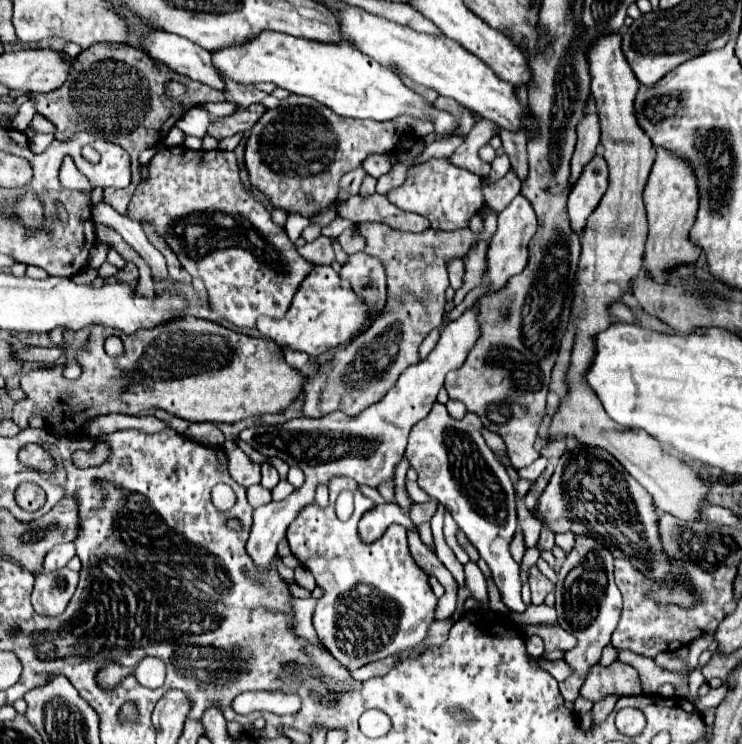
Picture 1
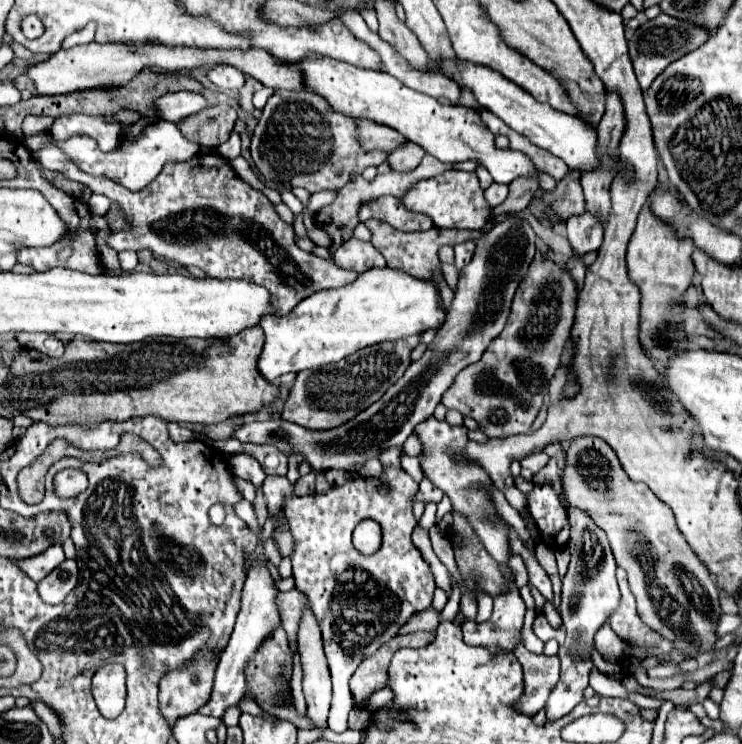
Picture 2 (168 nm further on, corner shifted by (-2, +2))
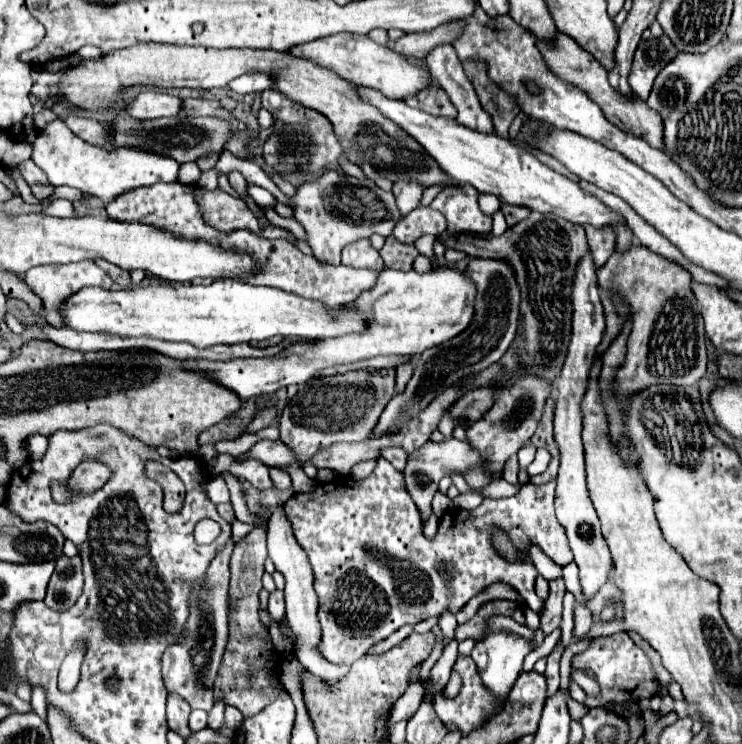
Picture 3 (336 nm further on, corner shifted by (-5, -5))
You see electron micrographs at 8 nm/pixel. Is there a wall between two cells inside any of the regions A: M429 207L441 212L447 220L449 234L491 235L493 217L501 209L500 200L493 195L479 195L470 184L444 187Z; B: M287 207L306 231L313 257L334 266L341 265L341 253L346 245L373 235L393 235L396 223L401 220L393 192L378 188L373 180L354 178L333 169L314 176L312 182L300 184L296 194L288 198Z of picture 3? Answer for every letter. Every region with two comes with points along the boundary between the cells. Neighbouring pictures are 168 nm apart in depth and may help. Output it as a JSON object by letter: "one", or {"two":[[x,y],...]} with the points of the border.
{"A":{"two":[[479,195],[477,197],[479,209],[492,219]]},"B":"one"}

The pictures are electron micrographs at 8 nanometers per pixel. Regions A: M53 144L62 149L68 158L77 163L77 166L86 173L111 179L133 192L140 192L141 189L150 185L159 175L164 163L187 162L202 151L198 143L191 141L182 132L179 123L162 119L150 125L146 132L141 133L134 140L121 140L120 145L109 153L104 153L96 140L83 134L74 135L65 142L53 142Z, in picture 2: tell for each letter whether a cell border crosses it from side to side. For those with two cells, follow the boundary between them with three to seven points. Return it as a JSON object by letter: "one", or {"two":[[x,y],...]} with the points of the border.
{"A":"one"}

